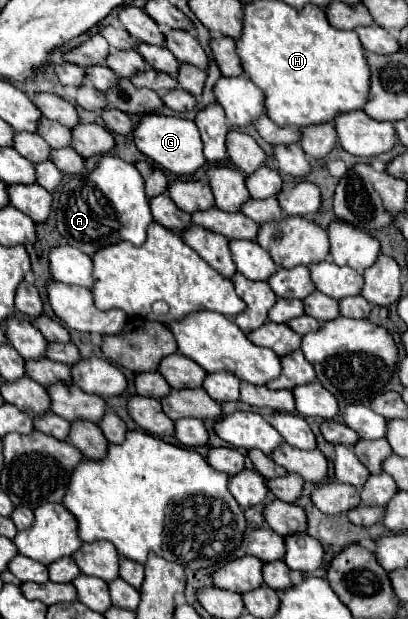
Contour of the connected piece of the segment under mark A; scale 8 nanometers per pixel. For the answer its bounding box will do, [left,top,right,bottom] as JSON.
[51,154,153,256]

